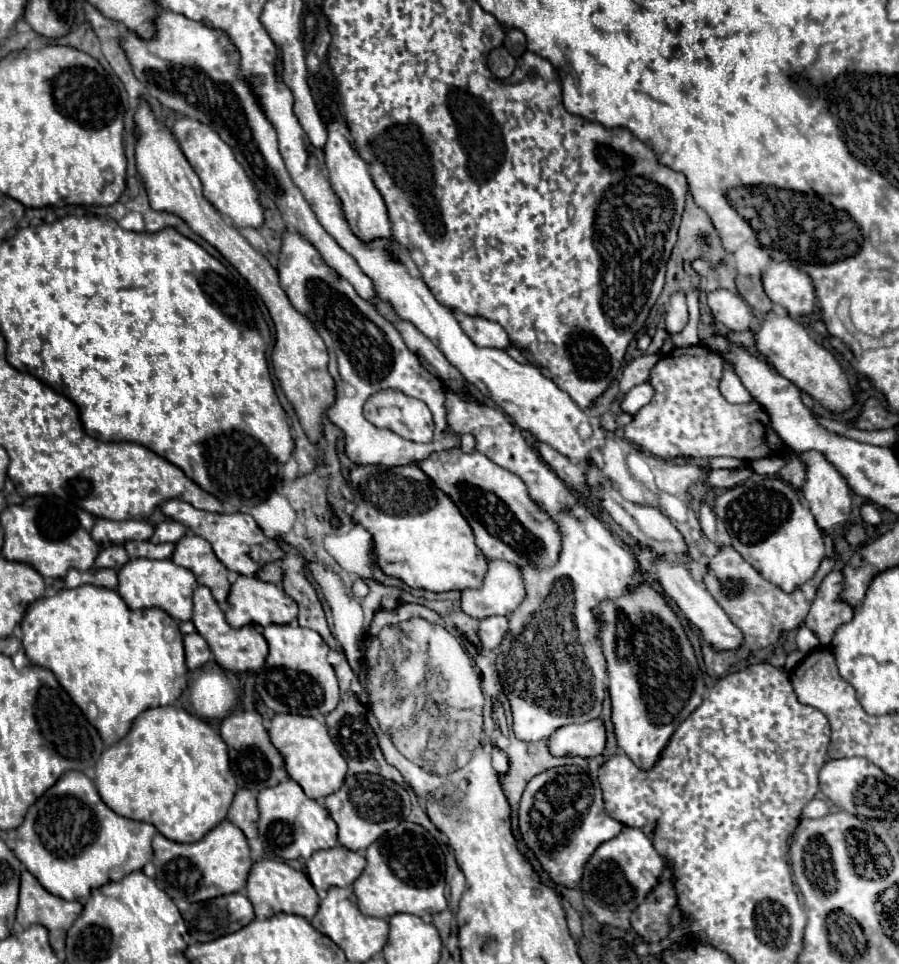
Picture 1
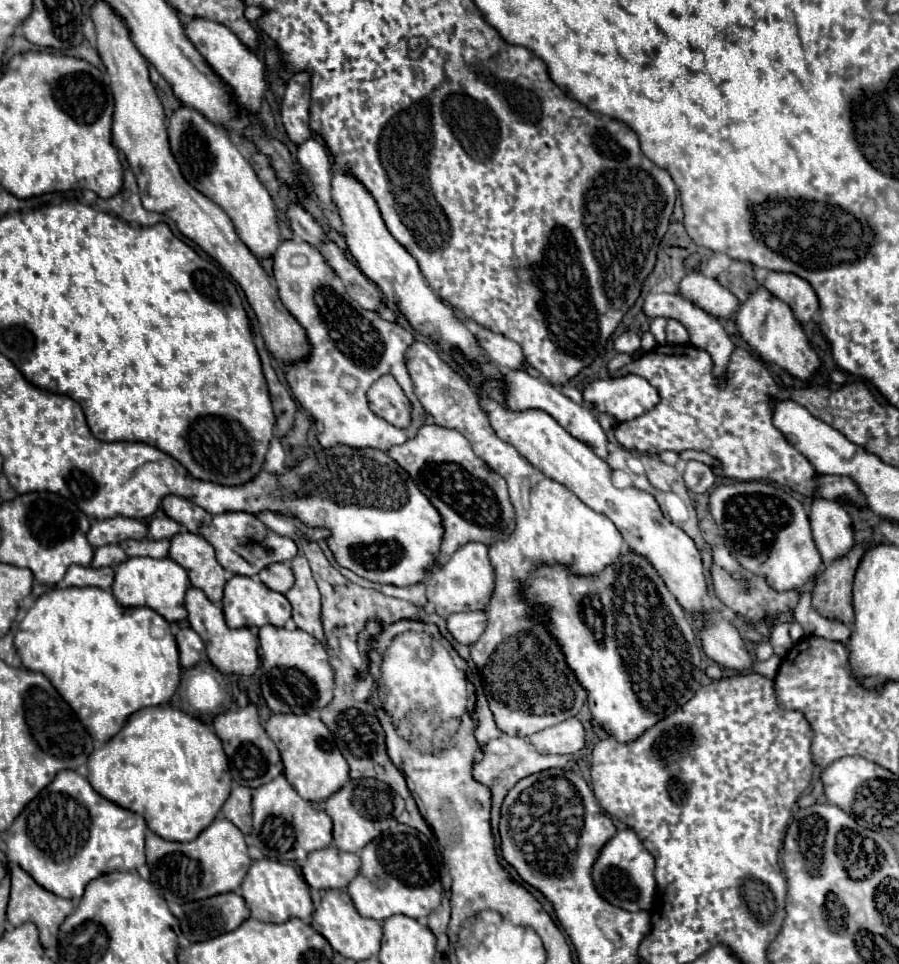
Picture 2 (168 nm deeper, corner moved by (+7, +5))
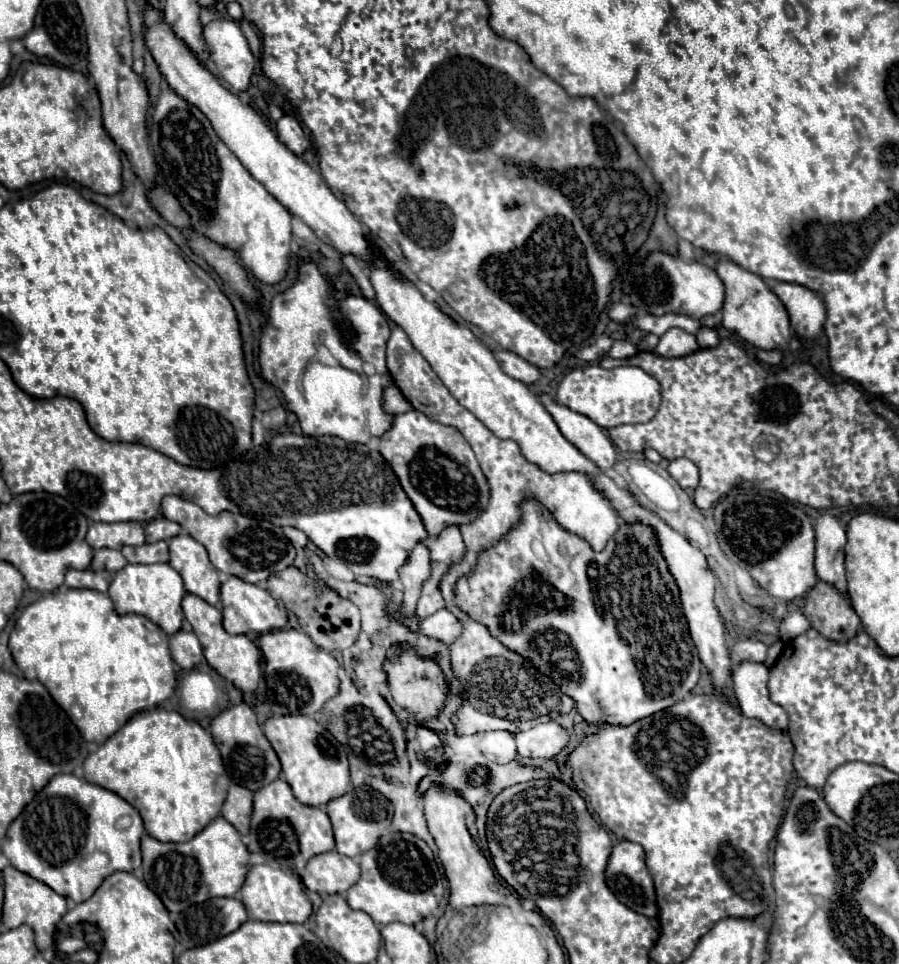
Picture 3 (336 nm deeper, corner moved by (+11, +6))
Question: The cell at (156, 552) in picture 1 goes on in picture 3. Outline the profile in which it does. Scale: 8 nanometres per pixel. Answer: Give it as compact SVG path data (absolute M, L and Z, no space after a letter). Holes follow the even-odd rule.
M167 542L143 544L143 546L123 546L123 556L129 564L155 564L155 562L169 562Z

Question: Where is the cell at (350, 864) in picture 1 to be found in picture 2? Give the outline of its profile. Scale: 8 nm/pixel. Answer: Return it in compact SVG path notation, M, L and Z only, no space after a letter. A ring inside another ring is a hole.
M325 847L325 849L311 851L307 855L307 861L303 865L303 877L311 889L341 889L341 887L347 887L349 881L359 873L359 867L361 867L361 861L357 853L347 853L337 847Z

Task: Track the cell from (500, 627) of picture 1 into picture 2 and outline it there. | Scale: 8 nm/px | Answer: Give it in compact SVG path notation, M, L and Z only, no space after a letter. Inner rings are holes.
M485 611L453 613L447 619L447 629L463 645L471 645L471 643L479 641L479 637L483 635L485 627L487 627L487 615L485 615Z

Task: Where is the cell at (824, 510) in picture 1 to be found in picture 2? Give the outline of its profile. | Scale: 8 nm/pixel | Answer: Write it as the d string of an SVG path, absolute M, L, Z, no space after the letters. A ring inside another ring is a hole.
M813 497L809 521L823 563L831 563L833 559L845 555L855 545L851 517L837 501Z

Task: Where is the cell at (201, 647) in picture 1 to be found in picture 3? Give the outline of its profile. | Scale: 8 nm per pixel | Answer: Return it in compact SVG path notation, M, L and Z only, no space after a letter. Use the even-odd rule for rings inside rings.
M175 632L173 636L169 636L169 648L175 664L179 664L179 668L183 670L191 670L203 660L201 644L193 632Z

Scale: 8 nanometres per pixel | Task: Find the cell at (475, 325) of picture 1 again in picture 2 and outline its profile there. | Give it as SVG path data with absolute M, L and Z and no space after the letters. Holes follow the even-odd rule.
M481 327L475 333L475 337L477 337L479 347L495 365L499 365L501 369L521 369L521 363L525 357L523 357L521 347L515 341L507 339L505 335L493 333L487 327Z

